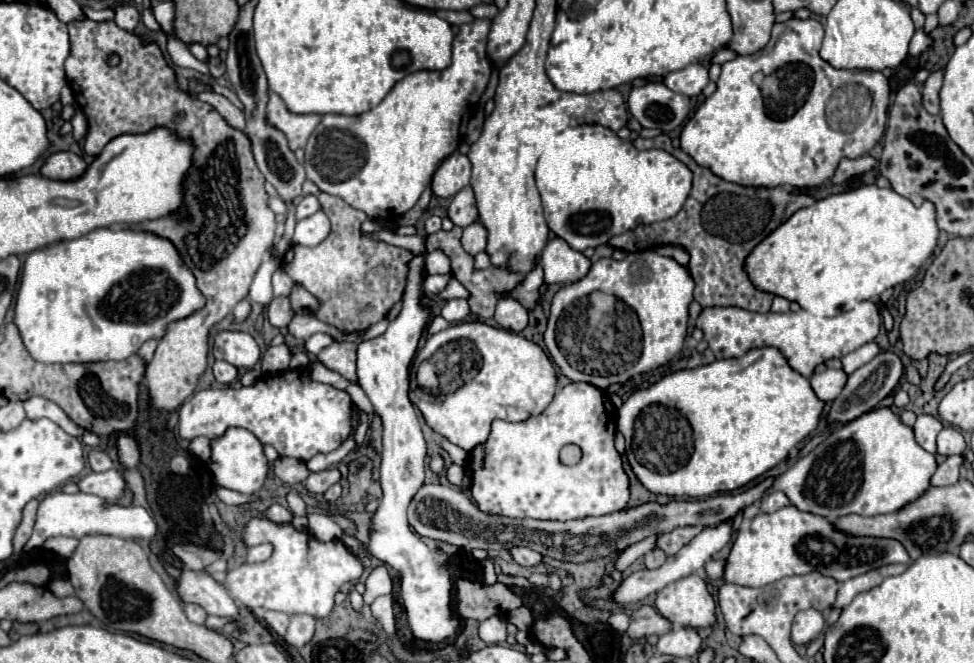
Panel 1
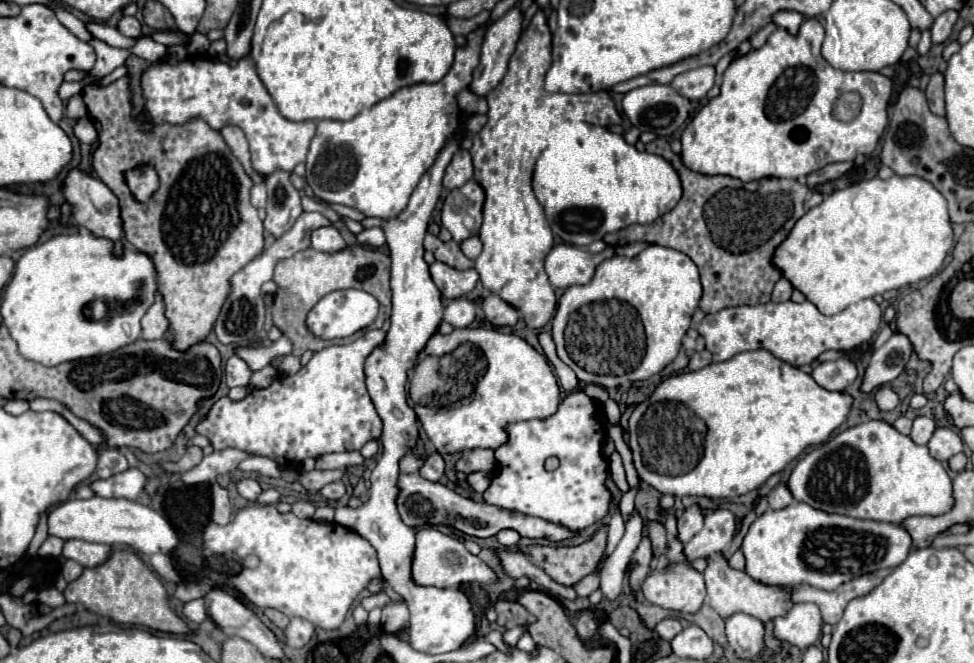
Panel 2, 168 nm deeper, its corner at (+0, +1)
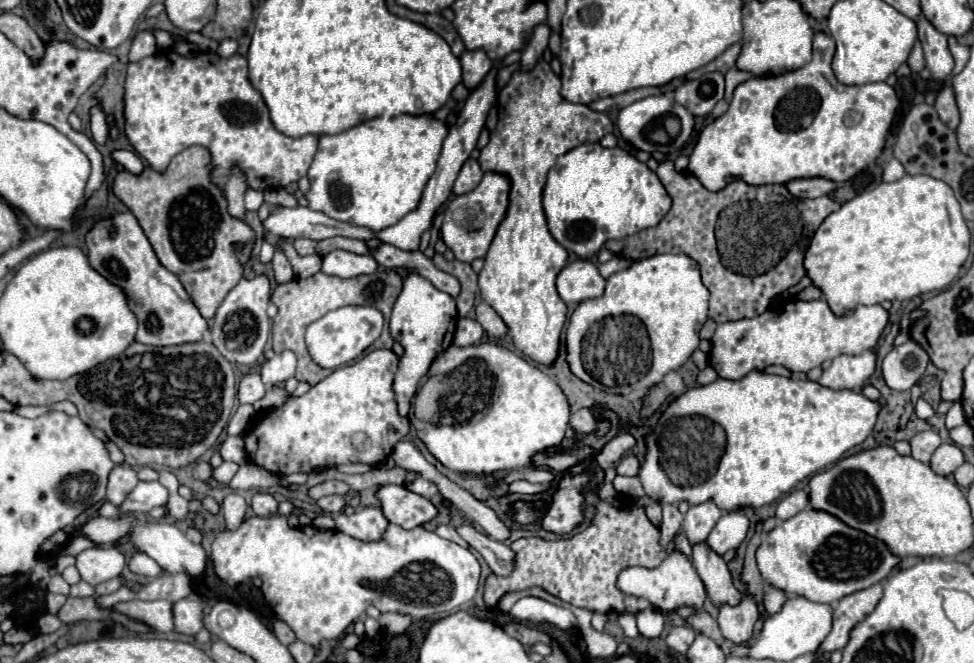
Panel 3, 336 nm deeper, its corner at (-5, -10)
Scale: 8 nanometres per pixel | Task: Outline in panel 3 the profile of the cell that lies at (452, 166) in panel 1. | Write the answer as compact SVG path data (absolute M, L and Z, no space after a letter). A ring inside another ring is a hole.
M468 159L468 161L464 163L464 167L460 169L460 173L458 173L458 179L456 179L456 183L454 183L454 193L456 193L456 195L462 195L462 193L472 191L472 189L480 183L482 175L484 175L484 173L482 173L478 161L476 161L476 159Z

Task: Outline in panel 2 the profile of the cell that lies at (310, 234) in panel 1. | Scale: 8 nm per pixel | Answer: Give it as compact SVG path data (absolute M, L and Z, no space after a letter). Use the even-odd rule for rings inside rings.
M319 226L311 232L311 248L319 252L337 252L345 248L345 240L335 226Z

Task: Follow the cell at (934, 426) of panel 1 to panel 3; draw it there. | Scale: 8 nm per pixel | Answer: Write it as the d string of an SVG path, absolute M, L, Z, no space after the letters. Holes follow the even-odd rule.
M922 431L918 435L914 435L910 439L910 445L912 445L912 457L922 461L922 463L928 463L932 453L936 451L936 447L940 445L940 435L934 433L934 431Z

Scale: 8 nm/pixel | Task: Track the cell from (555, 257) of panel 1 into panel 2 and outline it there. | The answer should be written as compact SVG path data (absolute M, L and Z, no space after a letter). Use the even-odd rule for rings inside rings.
M557 244L551 248L551 252L547 254L545 258L545 272L549 276L549 282L553 288L569 288L573 284L587 284L591 278L593 278L593 272L595 268L607 260L607 258L613 258L615 256L615 250L611 246L607 246L603 252L599 254L589 254L585 252L583 248L577 248L573 244Z

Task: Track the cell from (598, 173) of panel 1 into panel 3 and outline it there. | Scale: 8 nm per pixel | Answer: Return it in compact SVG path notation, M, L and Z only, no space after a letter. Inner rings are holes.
M600 143L580 145L560 157L550 169L544 187L544 213L548 219L548 229L562 247L576 253L580 259L594 257L594 253L598 253L608 239L624 239L640 229L654 227L668 213L670 205L672 201L664 185L658 175L646 167L646 163L640 163L632 153L620 147L604 149Z

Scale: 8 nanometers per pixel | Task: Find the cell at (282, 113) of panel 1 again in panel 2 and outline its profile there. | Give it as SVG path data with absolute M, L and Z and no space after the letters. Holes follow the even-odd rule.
M191 56L179 64L163 62L159 66L151 66L143 74L141 84L147 98L145 110L153 124L185 124L191 118L201 116L215 130L225 124L235 124L243 128L249 140L253 168L265 176L271 174L275 168L291 172L295 164L303 162L317 128L315 120L293 122L281 116L267 88L259 80L255 64L249 58L233 64L215 62L203 56Z

